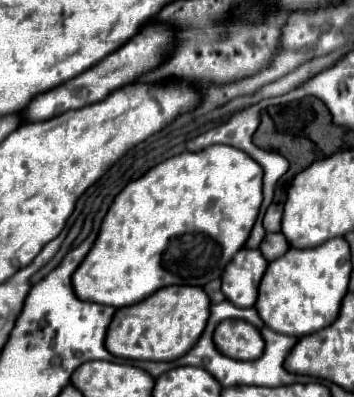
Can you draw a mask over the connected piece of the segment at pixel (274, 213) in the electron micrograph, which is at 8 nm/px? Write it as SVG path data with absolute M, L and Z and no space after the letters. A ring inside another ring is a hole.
M272 203L264 215L264 229L268 233L278 233L280 231L280 221L282 221L282 205Z

